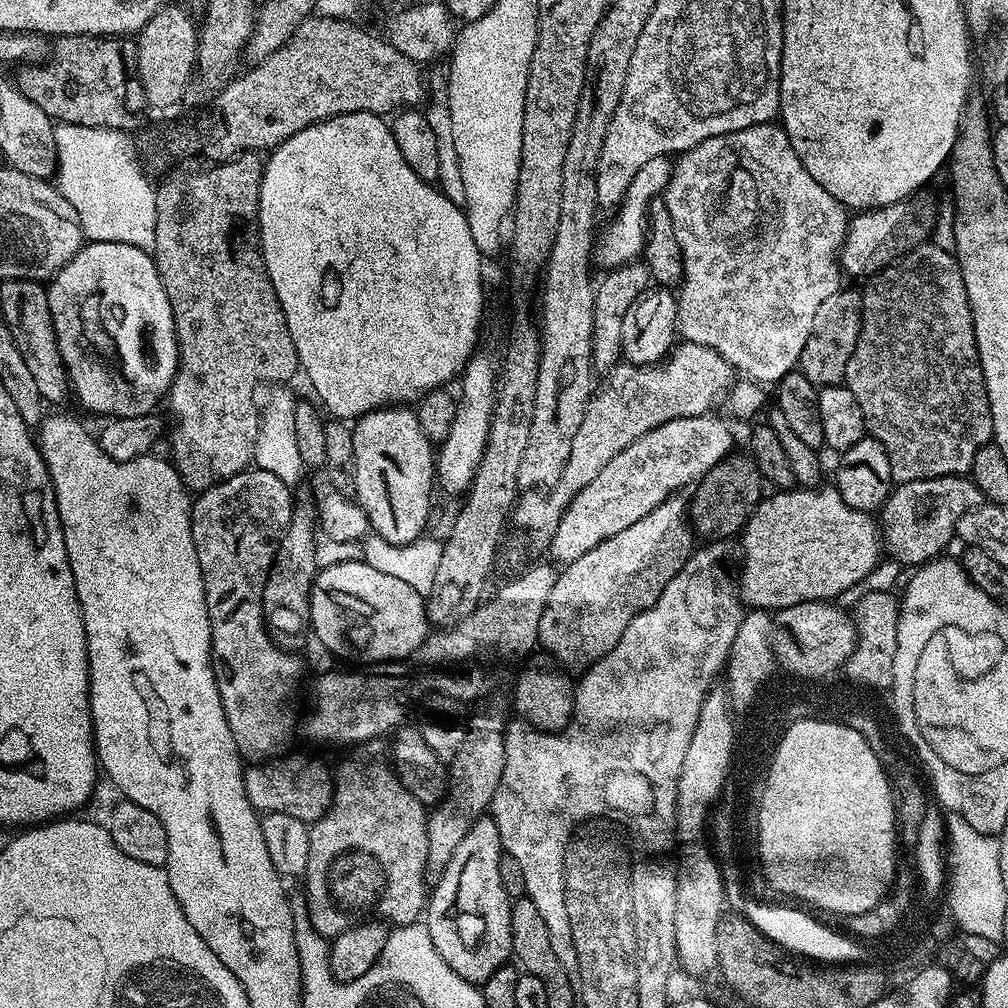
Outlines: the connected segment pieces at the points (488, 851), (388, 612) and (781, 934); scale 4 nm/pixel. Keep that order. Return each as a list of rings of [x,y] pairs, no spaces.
[[[485,814],[474,822],[466,838],[458,842],[458,850],[454,850],[450,862],[446,862],[444,873],[435,881],[426,901],[426,923],[430,938],[434,938],[434,950],[442,954],[446,966],[450,966],[454,974],[477,986],[482,986],[494,970],[505,967],[512,956],[512,905],[502,886],[502,877],[498,875],[501,855],[498,826],[491,815]]]
[[[365,560],[321,567],[310,594],[310,632],[328,652],[360,662],[391,662],[419,653],[430,635],[428,606],[406,582],[374,570]]]
[[[758,900],[746,901],[740,910],[768,940],[774,941],[784,951],[791,952],[793,955],[820,964],[859,963],[867,957],[865,956],[867,949],[857,939],[840,936],[838,931],[800,910],[778,909],[774,904],[766,904]]]

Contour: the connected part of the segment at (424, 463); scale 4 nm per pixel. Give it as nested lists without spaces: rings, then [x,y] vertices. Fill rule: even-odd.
[[[380,406],[375,412],[359,417],[352,428],[356,459],[355,500],[366,510],[371,531],[391,544],[409,544],[425,535],[428,515],[432,512],[434,492],[434,446],[422,434],[415,411],[408,406]]]

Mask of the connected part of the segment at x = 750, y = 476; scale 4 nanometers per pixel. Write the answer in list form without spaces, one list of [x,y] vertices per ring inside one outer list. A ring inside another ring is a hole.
[[[733,454],[720,464],[715,464],[695,485],[696,493],[692,500],[690,496],[690,503],[687,505],[688,519],[695,535],[708,536],[704,538],[712,542],[723,541],[723,536],[732,536],[735,532],[737,535],[761,502],[760,484],[762,485],[762,477],[751,455]]]

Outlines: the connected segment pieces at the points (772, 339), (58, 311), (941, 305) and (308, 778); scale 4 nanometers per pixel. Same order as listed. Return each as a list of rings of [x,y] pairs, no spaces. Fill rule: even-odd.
[[[776,122],[750,126],[746,130],[734,130],[730,134],[718,134],[714,138],[706,138],[706,142],[698,142],[698,146],[688,152],[679,153],[662,198],[666,202],[666,210],[670,210],[670,222],[674,222],[674,234],[678,238],[684,263],[684,279],[678,285],[676,296],[676,326],[679,335],[687,343],[710,346],[710,350],[722,354],[728,364],[747,379],[765,386],[775,385],[787,372],[797,367],[806,346],[806,338],[810,338],[814,330],[814,314],[818,314],[818,306],[822,306],[822,302],[826,302],[830,294],[841,291],[840,251],[848,233],[849,209],[840,204],[834,194],[822,190],[822,186],[814,182],[814,178],[810,178],[806,166],[802,166],[798,154],[790,146],[786,130]]]
[[[93,240],[85,243],[84,247],[56,271],[46,284],[48,290],[48,305],[50,306],[50,318],[54,322],[54,334],[58,342],[60,357],[64,363],[64,369],[68,372],[68,383],[71,395],[88,412],[97,412],[103,418],[115,418],[118,416],[147,416],[153,411],[156,403],[163,401],[168,395],[168,387],[176,373],[176,367],[180,364],[180,355],[176,345],[176,331],[174,330],[174,314],[170,310],[170,298],[166,298],[166,290],[162,286],[162,278],[156,269],[156,261],[151,251],[138,246],[126,246],[126,242],[98,242]]]
[[[933,242],[919,244],[912,252],[907,252],[900,260],[867,281],[862,288],[860,302],[860,333],[854,346],[854,354],[850,354],[850,362],[846,366],[844,380],[848,388],[854,390],[854,398],[858,398],[858,406],[862,406],[864,426],[871,439],[882,442],[886,454],[890,458],[890,470],[893,481],[925,480],[926,478],[942,478],[943,476],[962,476],[971,473],[974,466],[974,454],[982,450],[992,440],[992,415],[990,414],[990,398],[986,394],[986,382],[982,378],[982,366],[976,349],[974,338],[974,322],[970,302],[966,294],[966,286],[962,282],[960,264],[955,255],[939,249]]]
[[[285,755],[267,762],[256,762],[244,773],[246,798],[257,813],[281,812],[305,822],[322,818],[332,804],[333,773],[320,760],[308,756]]]

